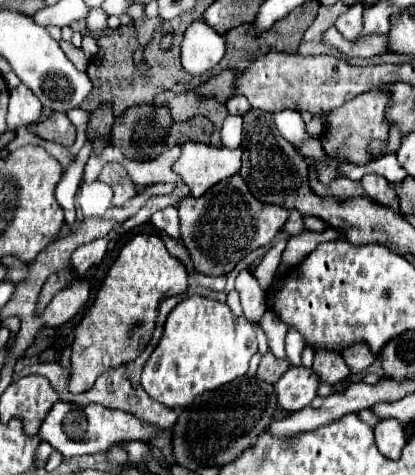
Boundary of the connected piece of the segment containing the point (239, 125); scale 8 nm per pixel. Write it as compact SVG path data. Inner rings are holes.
M229 115L221 127L221 141L227 149L237 149L243 139L243 117Z

